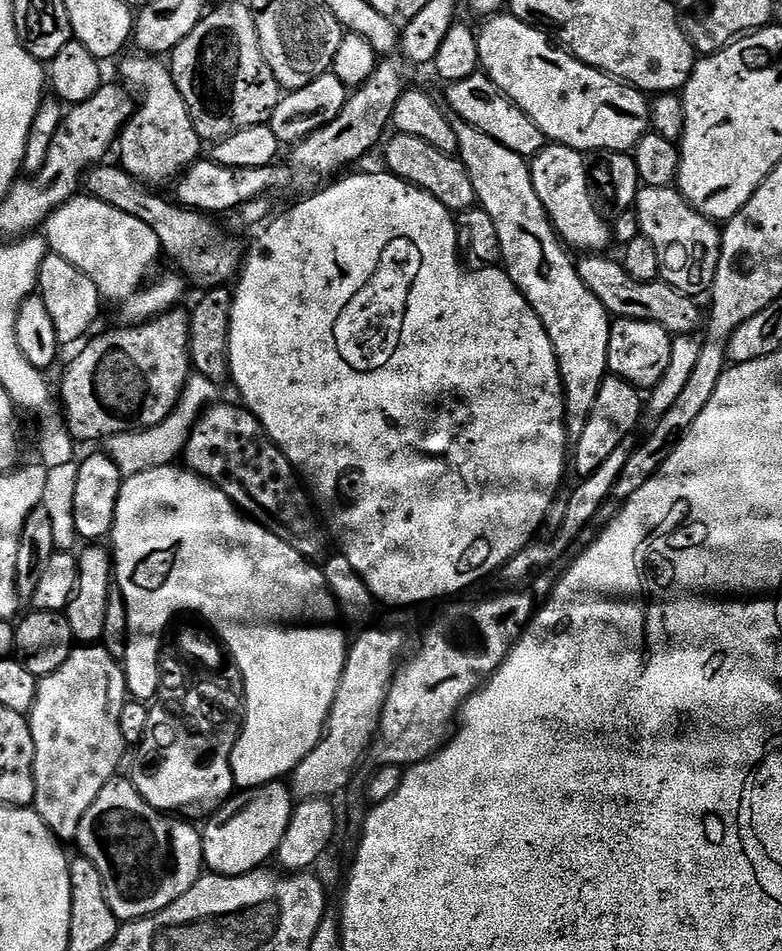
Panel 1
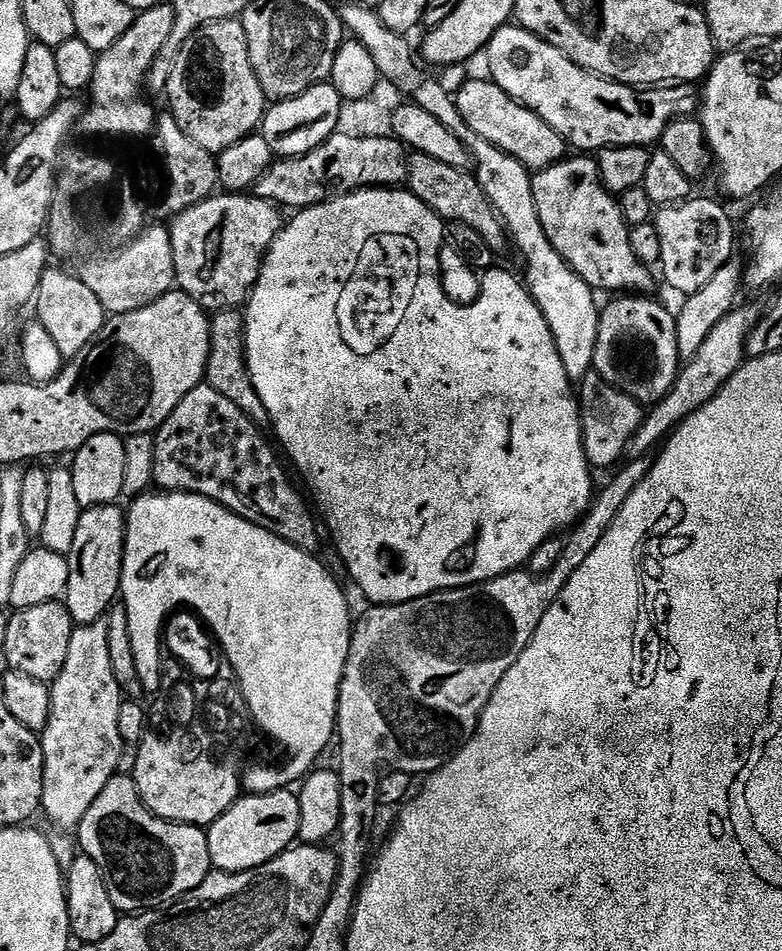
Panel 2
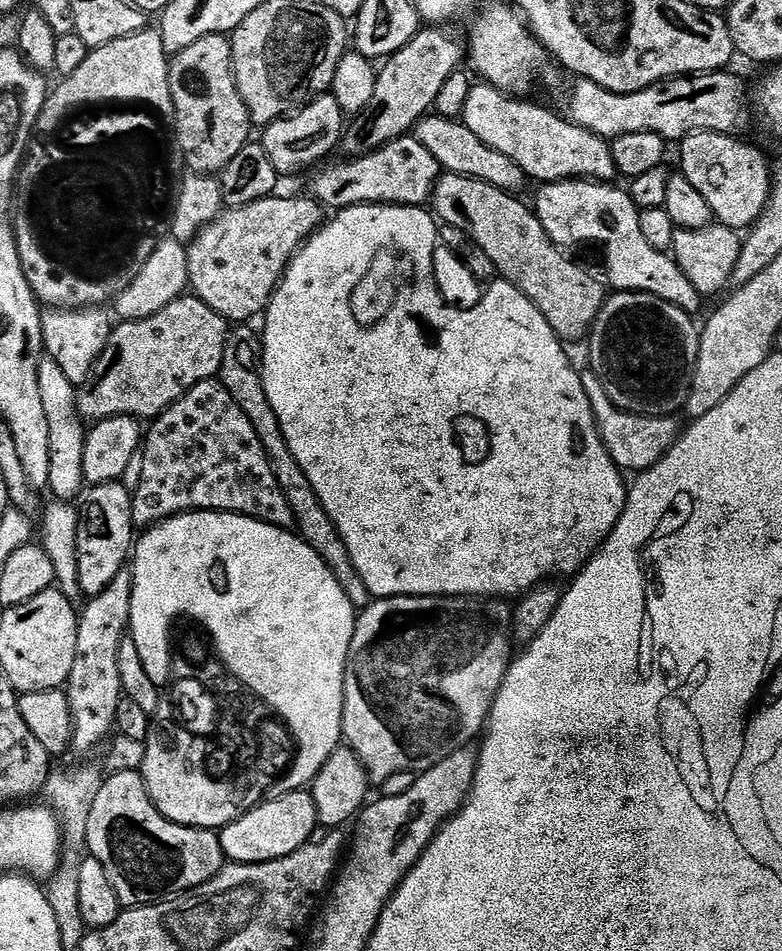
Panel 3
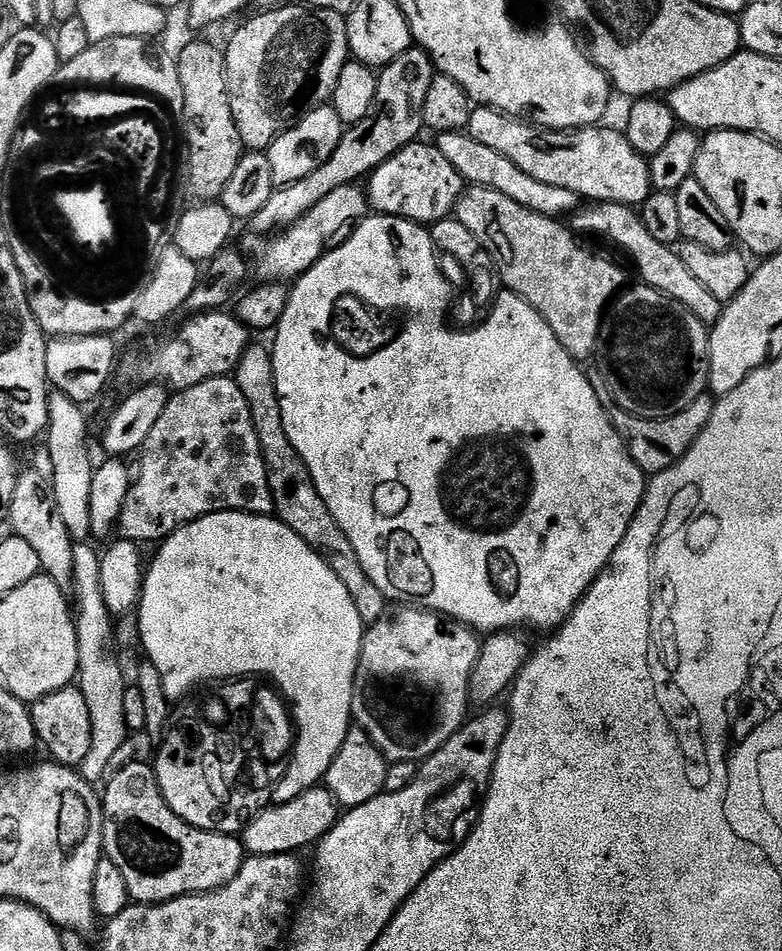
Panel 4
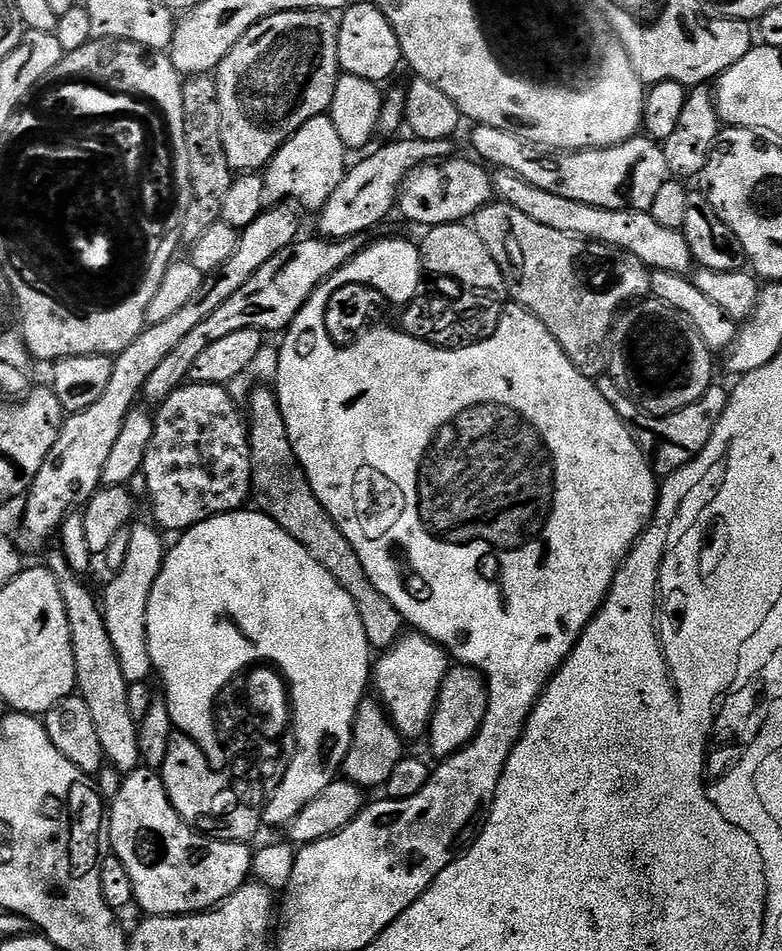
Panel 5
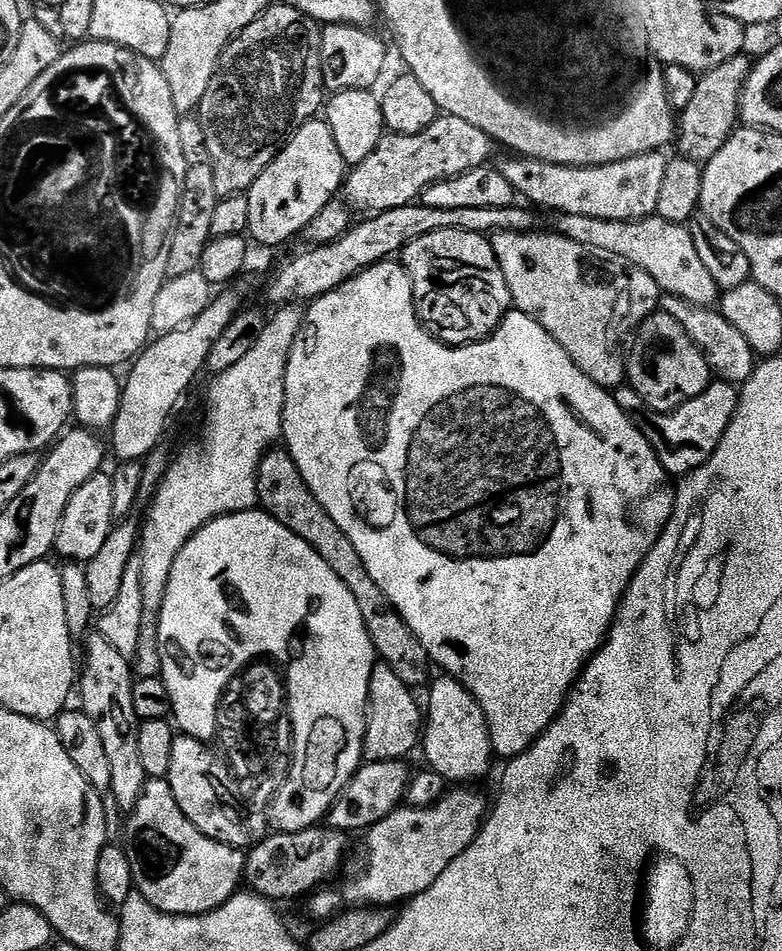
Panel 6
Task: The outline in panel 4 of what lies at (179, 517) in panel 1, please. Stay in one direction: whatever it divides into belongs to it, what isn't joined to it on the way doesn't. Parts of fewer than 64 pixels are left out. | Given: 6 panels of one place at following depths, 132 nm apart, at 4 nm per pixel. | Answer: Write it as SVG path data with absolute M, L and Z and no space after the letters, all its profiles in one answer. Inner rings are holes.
M212 512L209 516L198 518L178 531L172 533L159 545L156 557L150 560L144 573L144 589L140 591L138 605L139 643L144 643L144 652L147 663L153 664L162 678L164 692L169 701L177 702L182 693L197 680L204 676L229 676L231 672L272 672L280 684L284 684L288 696L296 700L296 716L300 716L300 752L296 752L296 764L292 764L292 772L288 772L288 780L278 785L280 792L272 804L285 804L298 798L306 790L317 787L323 781L324 775L330 770L346 734L353 723L352 693L356 686L356 667L360 665L360 647L364 641L366 625L364 619L358 614L346 586L330 570L326 561L311 548L294 530L290 530L282 521L272 516L255 516L252 512Z

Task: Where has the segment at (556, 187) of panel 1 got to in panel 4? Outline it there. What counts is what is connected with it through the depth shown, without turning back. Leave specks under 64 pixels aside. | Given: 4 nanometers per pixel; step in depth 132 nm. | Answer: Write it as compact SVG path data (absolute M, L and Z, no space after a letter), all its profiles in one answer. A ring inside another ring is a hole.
M599 202L589 203L581 207L571 217L571 227L577 233L597 232L608 240L613 240L626 255L632 259L636 272L641 276L643 283L649 288L658 290L662 295L670 297L674 303L680 304L694 318L698 318L706 326L714 325L724 312L725 301L714 298L694 274L690 274L689 268L682 262L679 251L673 250L669 245L662 242L654 242L650 230L640 221L639 211L627 204L602 204ZM588 207L588 208L587 208Z

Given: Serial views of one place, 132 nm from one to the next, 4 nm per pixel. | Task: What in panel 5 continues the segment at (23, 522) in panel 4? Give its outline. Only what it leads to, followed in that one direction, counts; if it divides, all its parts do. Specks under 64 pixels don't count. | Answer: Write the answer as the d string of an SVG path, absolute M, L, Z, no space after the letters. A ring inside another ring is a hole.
M52 550L47 553L46 566L54 574L62 592L62 602L66 604L66 618L70 622L70 642L74 646L74 666L76 667L76 687L78 694L90 706L90 715L98 730L98 742L102 742L105 761L120 771L133 772L141 767L140 730L138 722L130 718L128 705L127 678L123 676L118 654L107 634L106 622L101 612L101 601L83 584L81 573L75 572L66 562L63 552Z

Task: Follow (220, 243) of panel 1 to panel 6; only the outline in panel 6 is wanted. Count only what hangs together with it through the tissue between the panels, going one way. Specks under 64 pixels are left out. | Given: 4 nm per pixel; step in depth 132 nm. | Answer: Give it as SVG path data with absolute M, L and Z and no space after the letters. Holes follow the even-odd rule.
M440 114L437 115L434 123L426 126L426 130L422 130L422 134L410 134L409 136L385 134L378 142L374 154L370 154L370 158L355 165L347 173L342 196L353 209L361 208L364 214L375 214L394 210L398 206L414 204L419 201L420 195L430 185L461 176L475 168L485 167L491 161L488 159L492 156L492 148L494 149L494 141L488 137L486 130L478 130L478 126L465 122L462 118Z

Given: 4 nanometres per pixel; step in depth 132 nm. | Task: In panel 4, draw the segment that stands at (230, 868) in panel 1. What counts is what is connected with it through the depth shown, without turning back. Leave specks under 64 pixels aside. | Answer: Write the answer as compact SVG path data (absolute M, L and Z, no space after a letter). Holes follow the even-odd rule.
M317 786L306 790L298 798L285 804L272 804L265 812L257 811L247 821L242 833L242 843L251 855L273 856L274 854L296 854L299 848L311 849L324 839L338 819L336 799L327 787Z

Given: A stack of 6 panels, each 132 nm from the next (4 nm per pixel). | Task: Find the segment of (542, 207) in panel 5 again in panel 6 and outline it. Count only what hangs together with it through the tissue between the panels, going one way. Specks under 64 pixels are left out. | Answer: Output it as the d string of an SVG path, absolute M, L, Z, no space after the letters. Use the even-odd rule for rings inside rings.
M570 214L561 215L557 220L560 221L554 224L554 228L560 235L646 270L646 274L658 282L661 293L677 296L700 308L715 305L722 295L718 282L714 282L710 270L706 270L694 246L694 238L685 225L666 222L657 215L647 216L644 220L595 220L582 218L582 214Z

